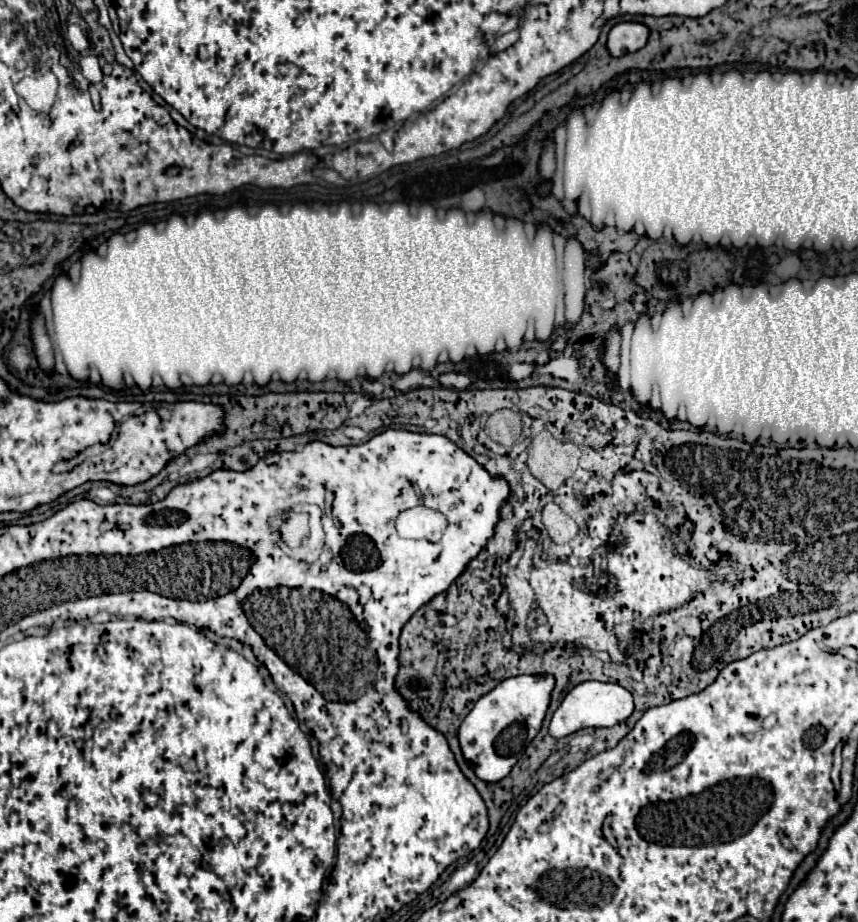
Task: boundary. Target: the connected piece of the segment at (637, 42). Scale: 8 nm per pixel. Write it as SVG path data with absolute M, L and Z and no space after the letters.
M620 22L608 34L608 50L612 56L624 56L646 46L650 30L640 22Z

